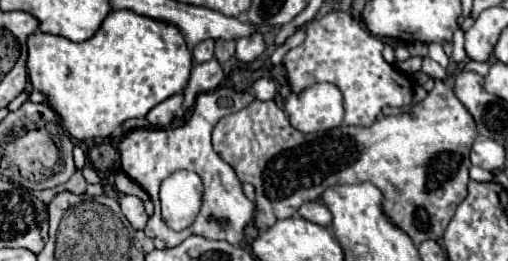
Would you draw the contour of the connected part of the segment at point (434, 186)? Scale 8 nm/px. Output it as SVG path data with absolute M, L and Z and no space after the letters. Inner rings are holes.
M435 80L435 86L431 92L427 92L425 100L417 102L409 112L377 118L371 126L343 124L327 132L303 134L289 124L287 112L283 112L275 104L275 100L253 100L243 110L221 118L213 128L215 152L233 166L241 182L251 182L255 186L255 224L261 230L269 228L279 218L291 218L303 202L319 200L319 196L323 194L323 186L371 182L383 192L383 208L391 222L405 230L415 244L421 244L425 240L439 240L443 236L449 220L455 214L457 204L467 194L471 168L469 150L477 138L479 134L473 116L457 100L453 88L447 86L443 80Z

